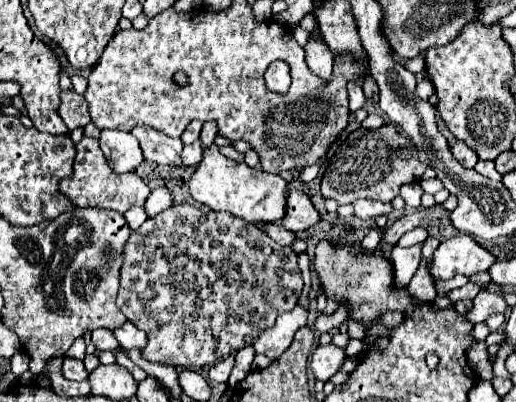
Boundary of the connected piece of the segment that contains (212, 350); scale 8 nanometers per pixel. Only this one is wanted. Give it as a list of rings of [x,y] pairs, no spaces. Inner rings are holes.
[[[171,206],[157,214],[155,218],[149,218],[147,222],[141,224],[139,230],[135,230],[125,246],[125,256],[123,256],[123,266],[121,266],[121,288],[117,296],[117,306],[121,312],[127,316],[131,324],[135,324],[139,330],[143,330],[149,338],[147,348],[141,350],[141,356],[149,362],[157,364],[167,364],[167,366],[211,366],[221,358],[227,358],[233,350],[241,350],[245,346],[251,346],[257,336],[275,324],[275,318],[287,310],[293,310],[297,306],[297,300],[303,290],[303,278],[301,270],[297,266],[297,254],[289,246],[279,246],[275,240],[271,240],[259,226],[247,224],[245,220],[239,220],[227,212],[211,212],[209,208],[195,208],[195,206]]]

